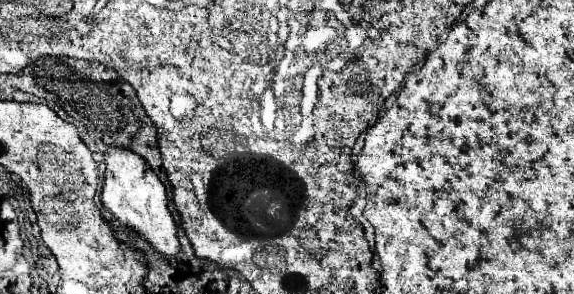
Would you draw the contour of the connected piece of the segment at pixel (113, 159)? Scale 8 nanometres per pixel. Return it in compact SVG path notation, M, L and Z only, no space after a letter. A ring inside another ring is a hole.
M110 147L106 153L106 171L104 171L104 187L102 187L102 203L106 209L114 213L114 217L140 233L156 251L164 257L174 257L180 251L180 243L176 237L176 223L168 211L166 187L158 179L150 165L132 151L122 147Z

